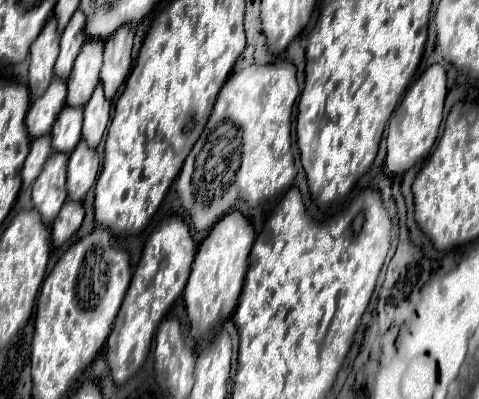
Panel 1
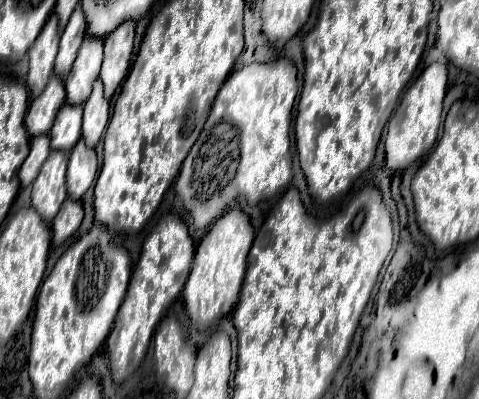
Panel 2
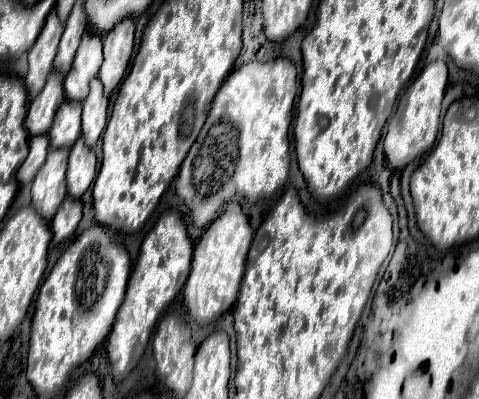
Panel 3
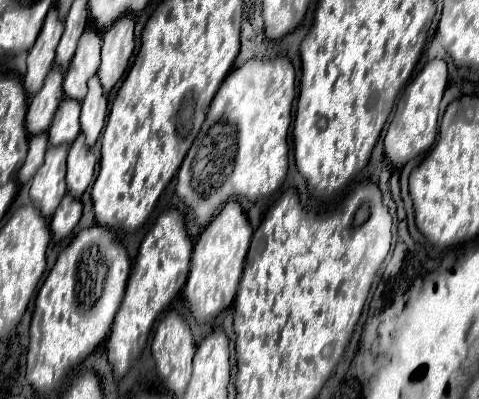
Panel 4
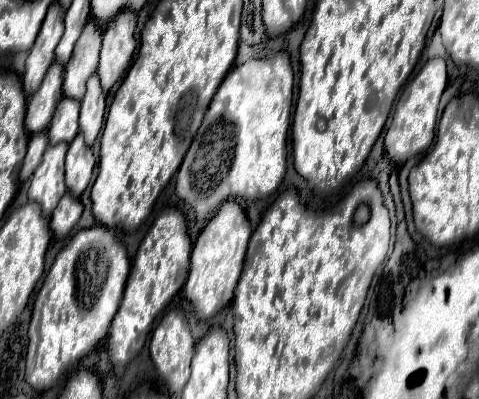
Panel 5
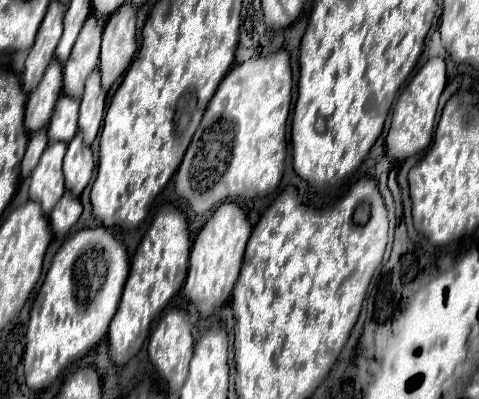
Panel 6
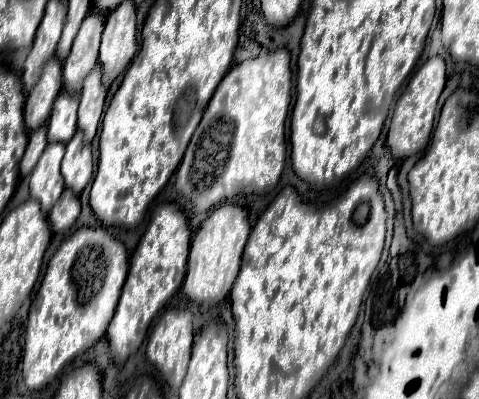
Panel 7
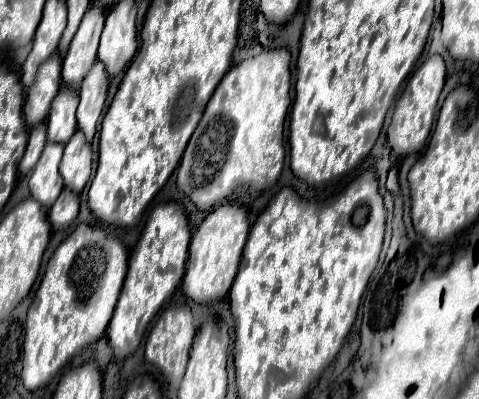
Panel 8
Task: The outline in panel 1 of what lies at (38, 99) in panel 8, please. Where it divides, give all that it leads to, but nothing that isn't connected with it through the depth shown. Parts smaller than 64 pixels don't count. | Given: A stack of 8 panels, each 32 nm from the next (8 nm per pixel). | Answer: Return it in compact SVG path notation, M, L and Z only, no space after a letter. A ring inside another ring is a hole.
M54 78L50 88L44 92L44 96L40 96L40 100L36 100L30 106L28 116L26 116L26 128L28 128L32 138L50 134L56 116L64 108L66 90L68 90L66 82L60 78Z

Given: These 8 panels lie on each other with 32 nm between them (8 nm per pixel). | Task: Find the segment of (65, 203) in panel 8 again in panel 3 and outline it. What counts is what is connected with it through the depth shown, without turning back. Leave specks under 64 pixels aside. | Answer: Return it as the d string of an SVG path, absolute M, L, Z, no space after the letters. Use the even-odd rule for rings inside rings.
M70 196L64 198L64 204L60 206L60 212L56 212L54 220L52 220L52 242L60 244L64 242L68 236L74 234L74 230L78 228L78 222L82 220L82 202L74 200Z

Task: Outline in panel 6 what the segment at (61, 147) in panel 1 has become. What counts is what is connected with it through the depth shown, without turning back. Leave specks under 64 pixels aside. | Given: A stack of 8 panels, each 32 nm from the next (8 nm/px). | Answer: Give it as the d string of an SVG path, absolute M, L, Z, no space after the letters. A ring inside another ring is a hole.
M60 96L56 102L56 112L48 124L48 140L54 142L70 142L78 130L78 108L80 100L70 96Z

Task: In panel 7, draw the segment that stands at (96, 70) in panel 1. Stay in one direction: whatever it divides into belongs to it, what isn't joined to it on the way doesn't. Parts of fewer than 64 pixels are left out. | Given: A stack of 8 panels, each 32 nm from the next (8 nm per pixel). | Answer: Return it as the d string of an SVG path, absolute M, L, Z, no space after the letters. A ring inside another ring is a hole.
M92 10L74 44L68 60L64 62L64 88L70 94L82 92L82 82L90 74L90 70L98 64L98 48L100 48L100 36L104 28L104 16L98 10Z

